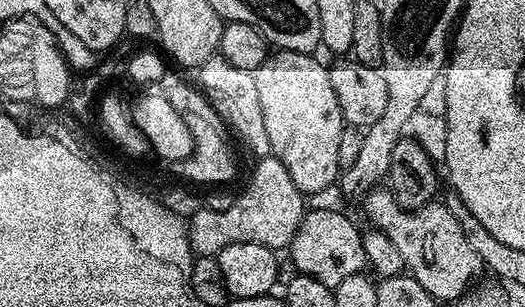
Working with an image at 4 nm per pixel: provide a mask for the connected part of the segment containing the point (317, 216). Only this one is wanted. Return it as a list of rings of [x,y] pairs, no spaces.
[[[315,209],[304,212],[303,221],[297,227],[289,246],[291,261],[295,264],[296,274],[312,277],[329,286],[337,286],[341,279],[349,279],[349,275],[357,275],[364,272],[367,260],[365,259],[365,247],[363,246],[363,233],[343,213],[335,209]]]

